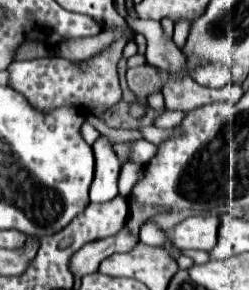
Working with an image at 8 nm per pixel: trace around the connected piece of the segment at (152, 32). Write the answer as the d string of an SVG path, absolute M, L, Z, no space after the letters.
M127 19L133 31L139 31L147 39L147 63L155 67L163 67L169 71L177 71L185 67L185 57L181 49L173 43L171 37L163 33L159 21L145 21L145 19Z

